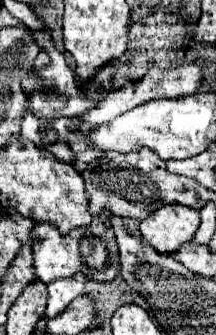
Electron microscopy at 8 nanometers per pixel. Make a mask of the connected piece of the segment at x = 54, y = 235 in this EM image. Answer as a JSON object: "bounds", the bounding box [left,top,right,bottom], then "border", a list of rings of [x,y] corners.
{"bounds":[31,223,119,283],"border":[[[35,223],[35,229],[31,229],[31,235],[33,235],[33,243],[31,243],[31,249],[33,249],[33,271],[35,271],[35,277],[41,279],[43,283],[51,283],[51,281],[57,281],[61,277],[71,277],[73,273],[81,271],[85,273],[87,277],[93,277],[93,279],[113,279],[117,273],[119,273],[119,265],[117,263],[111,263],[111,265],[103,265],[103,267],[91,267],[85,263],[83,255],[81,255],[81,237],[87,235],[87,231],[91,231],[93,227],[85,227],[81,231],[75,231],[75,235],[61,235],[57,225],[55,223]]]}

